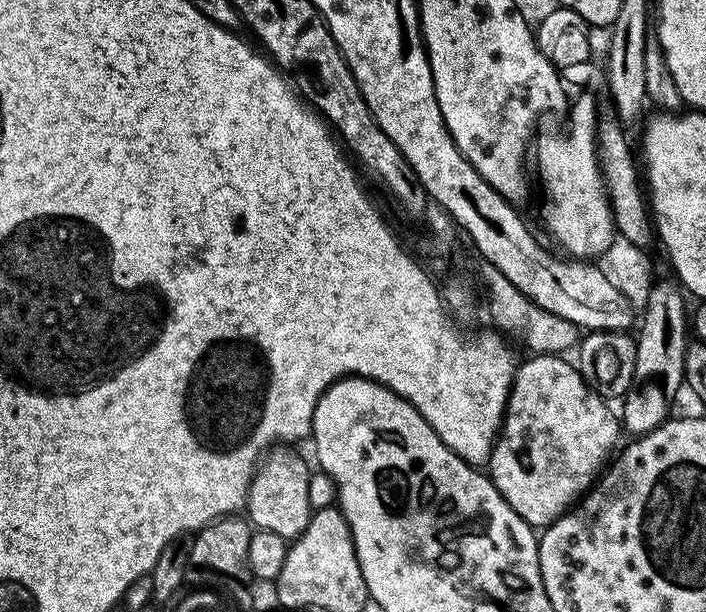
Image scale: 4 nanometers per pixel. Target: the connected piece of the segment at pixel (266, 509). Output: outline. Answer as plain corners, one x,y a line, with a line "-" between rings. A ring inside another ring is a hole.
276,446
263,457
248,488
246,516
257,529
278,534
286,542
301,536
314,509
310,506
310,467
292,446

